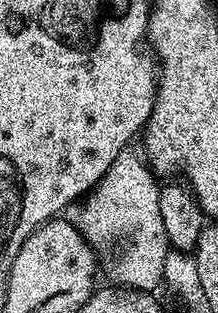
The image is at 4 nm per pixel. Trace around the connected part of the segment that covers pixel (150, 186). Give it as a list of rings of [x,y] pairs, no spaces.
[[[128,146],[121,150],[117,162],[109,166],[107,173],[82,201],[77,227],[87,243],[100,249],[119,247],[119,252],[113,253],[107,264],[112,285],[154,293],[155,287],[164,283],[163,271],[169,245],[165,224],[161,222],[160,187],[146,155],[138,147]]]

